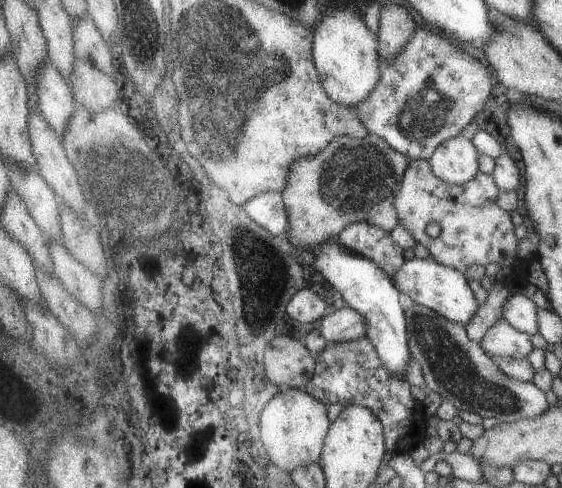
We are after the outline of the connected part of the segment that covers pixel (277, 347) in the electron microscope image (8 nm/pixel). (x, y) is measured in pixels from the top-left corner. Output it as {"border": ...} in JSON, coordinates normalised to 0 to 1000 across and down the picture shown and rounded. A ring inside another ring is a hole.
{"border":[[[500,686],[489,691],[473,719],[473,756],[479,773],[500,795],[539,795],[562,762],[562,730],[537,697],[537,689]]]}

